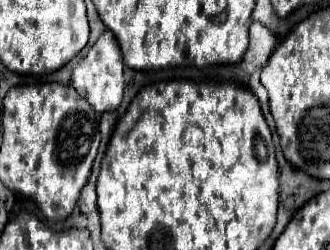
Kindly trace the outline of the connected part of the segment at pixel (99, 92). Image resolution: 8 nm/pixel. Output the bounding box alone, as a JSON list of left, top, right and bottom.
[71,30,123,112]

